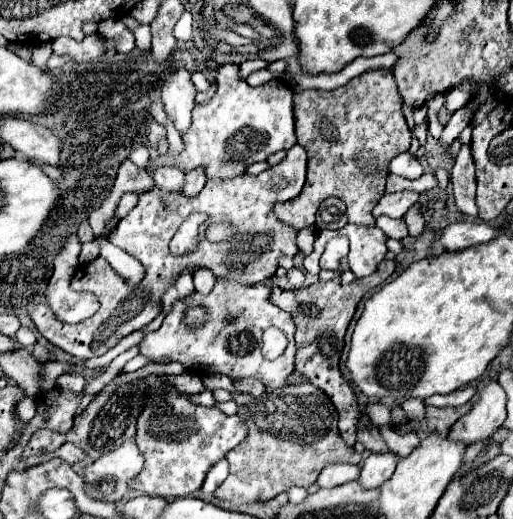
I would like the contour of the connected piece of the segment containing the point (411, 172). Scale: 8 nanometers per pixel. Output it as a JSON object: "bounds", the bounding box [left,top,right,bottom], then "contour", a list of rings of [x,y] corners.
{"bounds":[389,153,423,179],"contour":[[[401,153],[389,163],[389,173],[407,177],[407,179],[417,179],[423,173],[421,163],[411,155],[411,153]]]}

